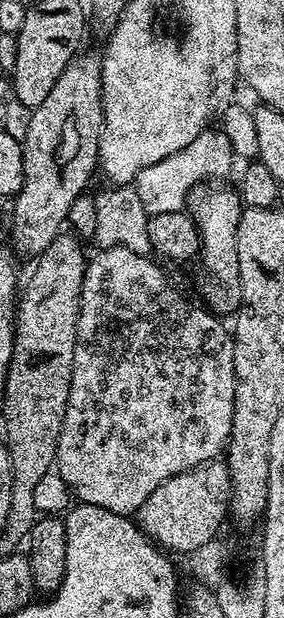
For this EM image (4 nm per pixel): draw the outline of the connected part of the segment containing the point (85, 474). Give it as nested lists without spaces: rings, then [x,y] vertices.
[[[108,246],[97,251],[99,254],[89,259],[83,274],[82,301],[79,308],[79,324],[76,332],[75,360],[72,364],[71,390],[68,392],[67,410],[64,412],[63,427],[60,428],[56,472],[64,480],[71,495],[79,503],[99,506],[108,512],[127,516],[133,515],[146,500],[170,477],[213,462],[225,451],[232,432],[234,415],[234,340],[221,317],[215,316],[201,305],[186,302],[162,272],[157,261],[139,255],[127,246]]]

